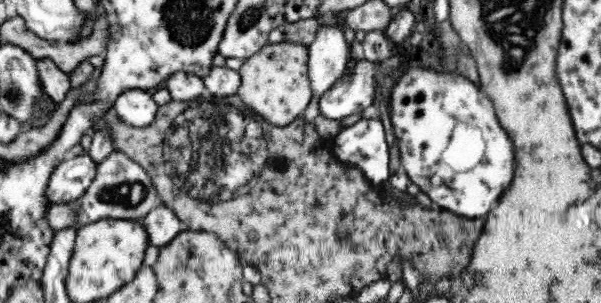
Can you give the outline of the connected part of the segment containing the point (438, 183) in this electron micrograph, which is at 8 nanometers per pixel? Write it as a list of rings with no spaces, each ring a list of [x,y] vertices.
[[[432,65],[430,67],[418,66],[410,68],[393,85],[393,90],[391,91],[391,110],[388,111],[388,115],[394,129],[394,137],[396,137],[399,145],[401,170],[407,173],[411,183],[414,183],[414,185],[419,187],[420,191],[426,193],[435,207],[458,215],[464,215],[467,218],[485,218],[488,215],[488,211],[499,203],[503,195],[502,193],[508,189],[508,185],[512,183],[512,177],[514,177],[514,144],[512,144],[508,132],[504,130],[499,122],[492,100],[476,83],[470,81],[461,73],[442,71],[438,70],[438,68],[434,69]]]

